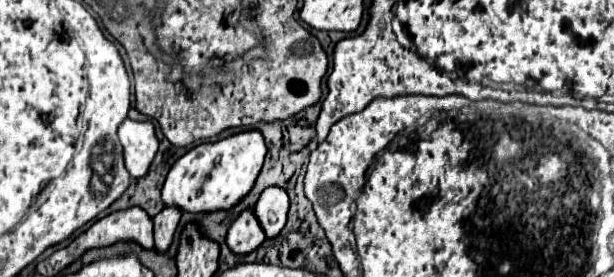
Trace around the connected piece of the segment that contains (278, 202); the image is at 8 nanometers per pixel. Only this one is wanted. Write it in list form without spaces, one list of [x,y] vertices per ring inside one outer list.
[[[267,187],[257,205],[255,205],[255,217],[259,217],[259,225],[265,231],[267,239],[275,239],[285,221],[287,221],[287,211],[289,211],[289,197],[281,187]]]

